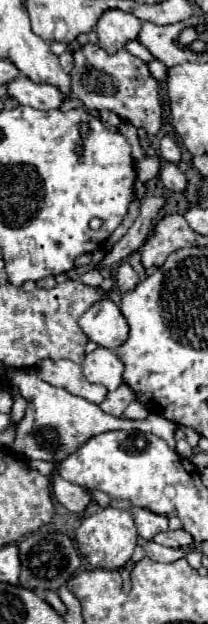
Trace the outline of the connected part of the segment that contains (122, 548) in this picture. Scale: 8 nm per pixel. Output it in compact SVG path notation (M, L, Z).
M108 507L94 515L88 515L76 531L76 543L78 543L78 549L82 551L82 555L88 559L88 563L92 567L102 567L102 569L124 567L132 557L136 539L138 539L138 533L136 533L132 515L128 511L120 511L116 507Z

